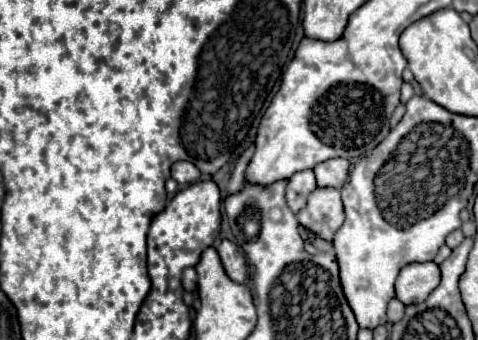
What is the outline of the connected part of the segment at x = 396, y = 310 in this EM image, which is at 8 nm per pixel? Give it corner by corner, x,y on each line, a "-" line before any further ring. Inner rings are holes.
393,298
391,302
389,302
389,308
387,308
387,318
389,318
389,322
393,324
393,322
399,322
401,318
403,318
403,312
405,312
405,306
397,300
397,298

